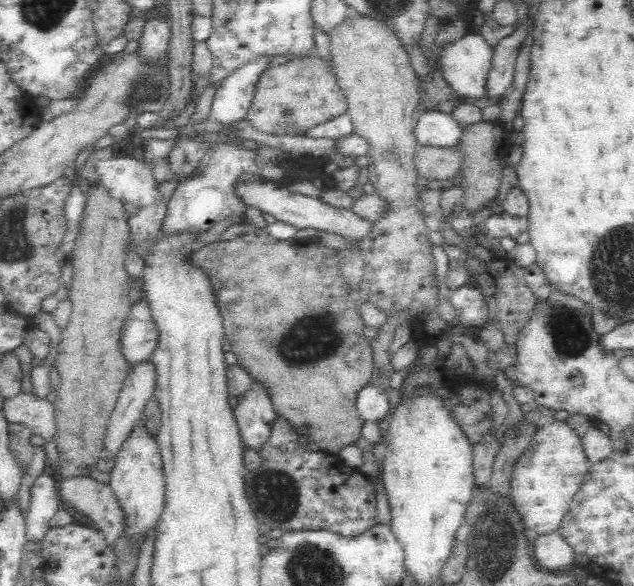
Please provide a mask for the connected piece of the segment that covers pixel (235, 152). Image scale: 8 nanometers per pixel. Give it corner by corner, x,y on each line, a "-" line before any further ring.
220,142
212,149
212,157
208,159
208,169
204,175
196,175
178,184
168,203
166,217
162,223
161,233
181,232
184,230
206,231
217,221
230,214
239,214
246,209
243,201
235,193
236,179
242,173
262,175
262,177
276,181
282,179
277,164
260,160
258,154
238,143

